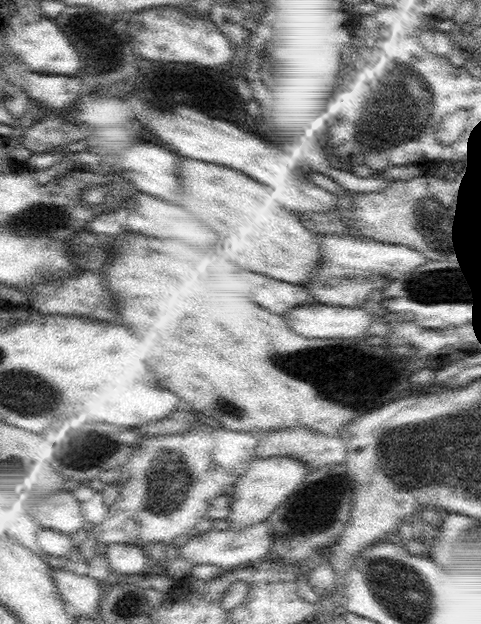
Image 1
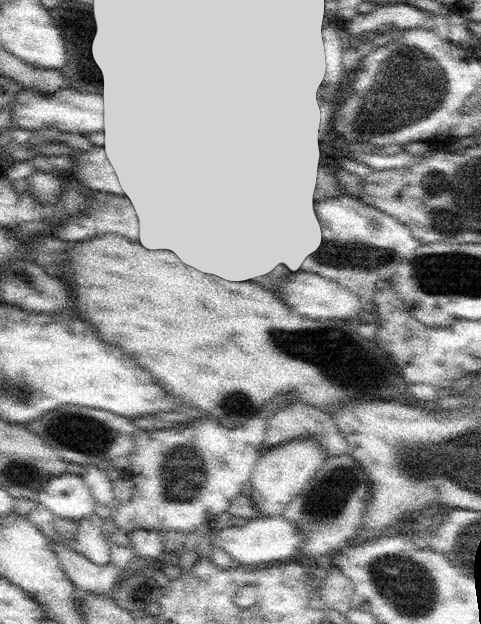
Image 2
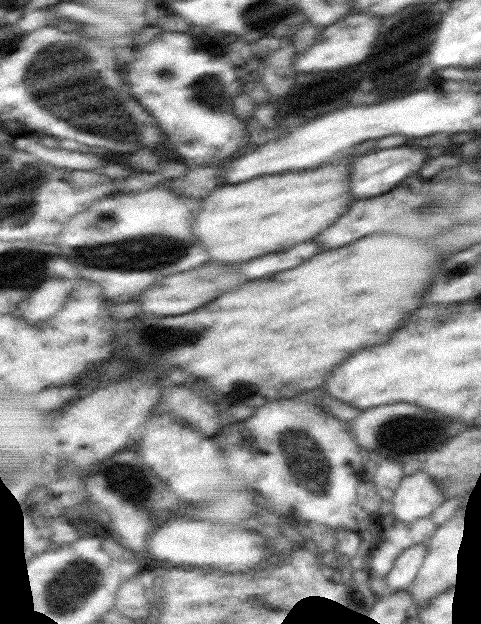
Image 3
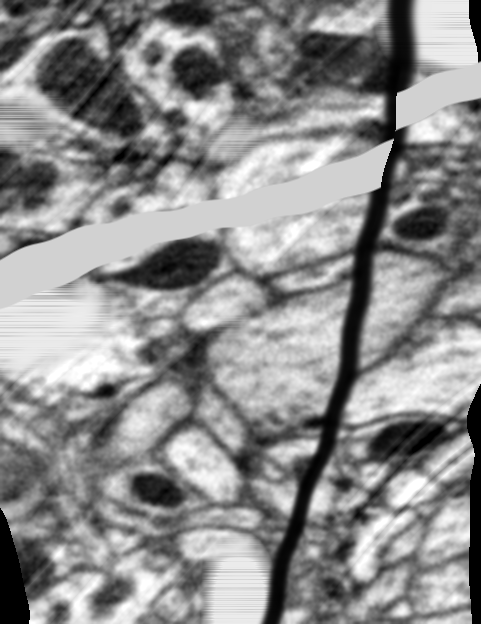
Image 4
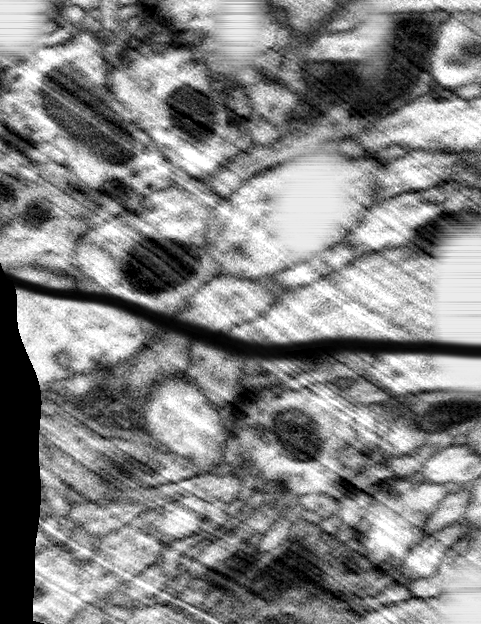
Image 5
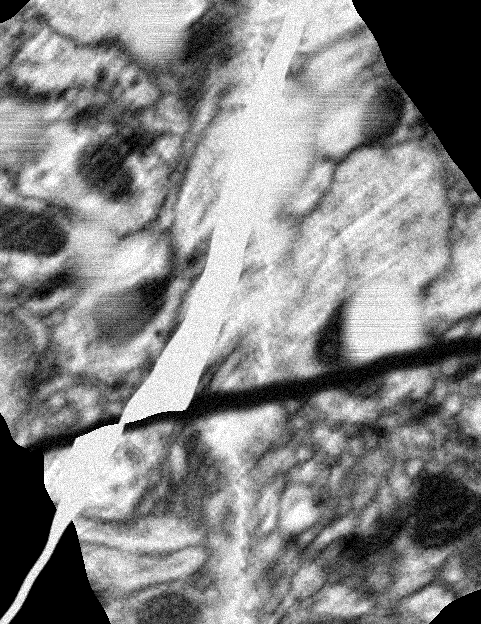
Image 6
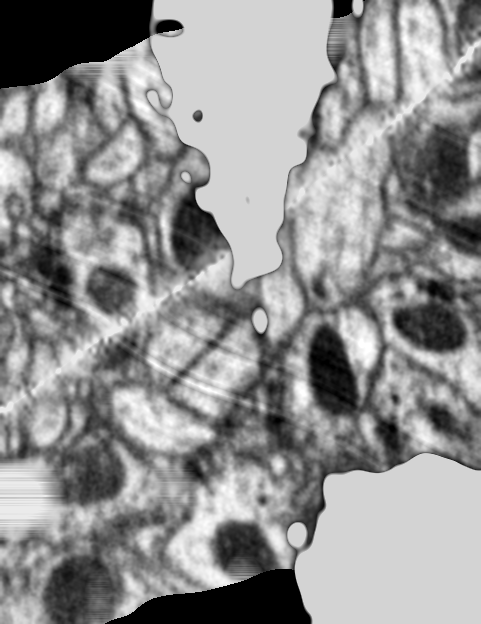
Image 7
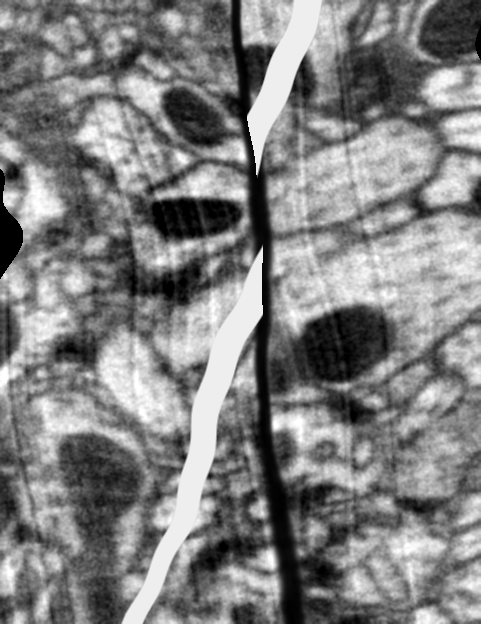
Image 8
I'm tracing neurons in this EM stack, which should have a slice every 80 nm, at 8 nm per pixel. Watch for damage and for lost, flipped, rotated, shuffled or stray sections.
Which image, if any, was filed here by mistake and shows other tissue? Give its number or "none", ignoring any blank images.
none

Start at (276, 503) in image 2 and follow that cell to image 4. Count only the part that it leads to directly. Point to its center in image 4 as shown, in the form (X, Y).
(196, 455)

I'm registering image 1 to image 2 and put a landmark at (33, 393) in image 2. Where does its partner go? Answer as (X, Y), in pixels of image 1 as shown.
(36, 397)

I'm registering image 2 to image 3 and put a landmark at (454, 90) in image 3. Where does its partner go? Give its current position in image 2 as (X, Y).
(35, 88)

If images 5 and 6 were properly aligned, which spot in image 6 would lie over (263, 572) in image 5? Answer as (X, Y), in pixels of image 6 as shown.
(418, 520)

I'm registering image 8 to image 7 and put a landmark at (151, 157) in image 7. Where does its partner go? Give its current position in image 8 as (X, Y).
(412, 389)

